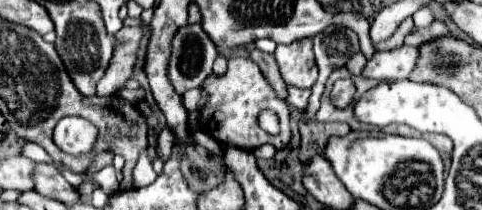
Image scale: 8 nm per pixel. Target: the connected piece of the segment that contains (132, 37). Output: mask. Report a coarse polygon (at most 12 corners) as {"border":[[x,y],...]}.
{"border":[[124,26],[98,96],[112,96],[132,76],[144,32]]}

